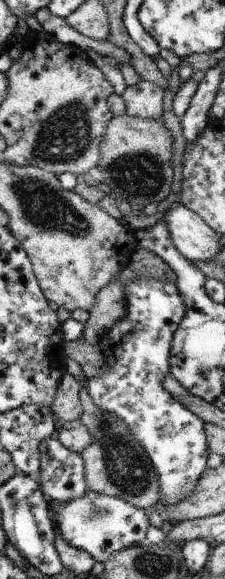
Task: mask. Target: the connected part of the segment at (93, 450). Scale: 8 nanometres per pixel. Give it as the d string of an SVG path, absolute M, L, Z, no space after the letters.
M80 389L80 400L82 403L82 414L78 420L92 434L92 442L79 453L84 461L85 481L88 489L107 494L108 496L117 496L140 508L151 510L151 507L160 500L159 476L139 440L134 438L130 429L123 422L115 422L113 414L96 406L87 389Z

